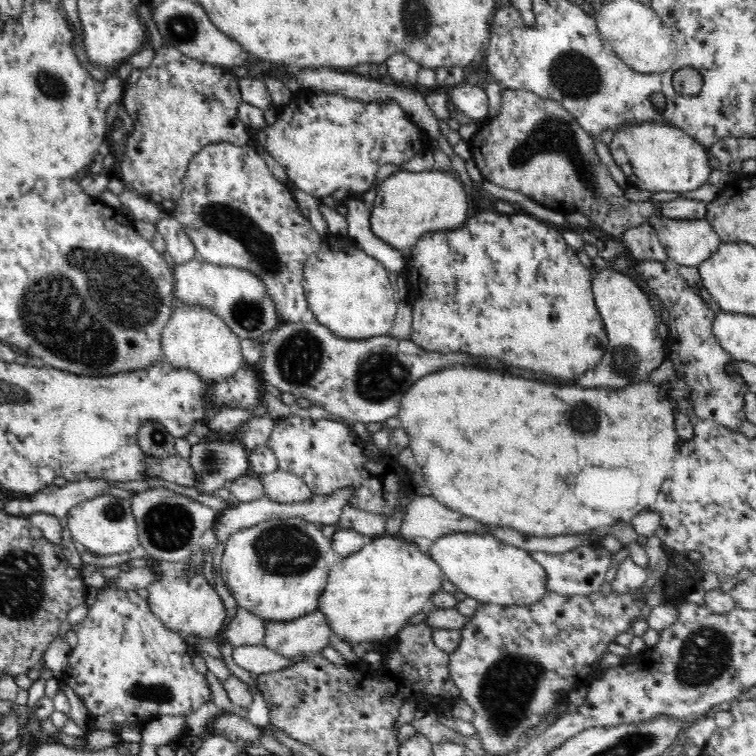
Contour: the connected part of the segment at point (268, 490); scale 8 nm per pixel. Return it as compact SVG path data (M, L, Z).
M276 468L264 476L253 475L263 485L265 496L280 504L298 504L314 498L312 490L292 472Z

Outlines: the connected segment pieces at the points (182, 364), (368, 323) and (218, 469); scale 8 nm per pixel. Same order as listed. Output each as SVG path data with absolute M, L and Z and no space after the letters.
M179 301L175 303L172 316L161 334L161 349L165 361L174 368L187 368L195 372L207 384L230 378L244 366L240 344L239 336L213 310L203 306L187 306Z
M328 233L323 242L307 258L303 269L302 286L308 308L315 314L316 322L326 325L334 335L345 339L368 339L373 336L388 335L394 326L398 303L394 300L394 288L388 278L389 271L373 256L366 254L348 234L337 236Z
M223 437L200 439L197 444L191 446L189 461L194 469L194 475L198 478L198 484L196 484L198 492L206 495L212 495L220 488L227 488L237 478L250 475L252 469L244 449L244 442L233 437L230 440Z

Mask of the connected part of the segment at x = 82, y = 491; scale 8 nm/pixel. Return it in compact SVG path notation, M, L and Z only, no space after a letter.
M82 480L82 482L69 482L61 488L51 485L24 500L3 500L5 508L2 512L27 519L36 512L42 512L58 518L64 524L68 512L76 504L102 495L114 484L115 482L106 480Z

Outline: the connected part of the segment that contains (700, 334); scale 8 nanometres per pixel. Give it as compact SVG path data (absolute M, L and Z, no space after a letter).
M670 258L666 262L646 259L637 260L633 268L646 281L649 290L658 296L662 309L671 314L669 337L666 339L669 358L674 364L677 379L684 381L690 389L689 401L682 407L685 411L694 412L699 419L697 422L714 419L720 425L738 430L746 420L744 396L750 390L737 371L734 375L726 373L726 364L732 362L733 358L722 349L712 332L715 315L706 303L706 296L694 293L692 287L678 274L677 266Z

